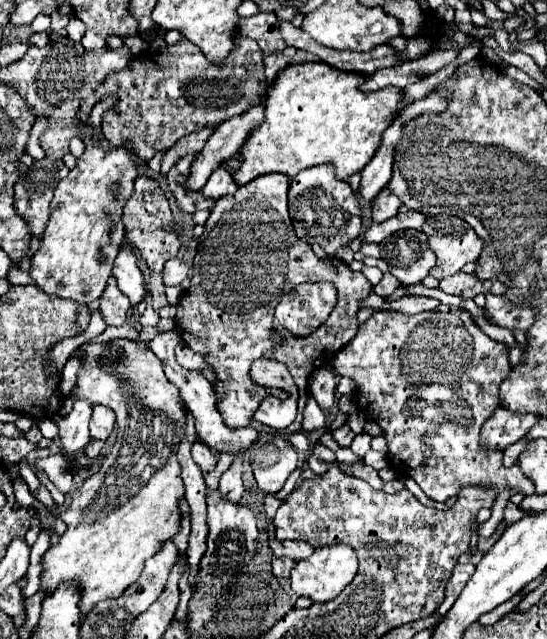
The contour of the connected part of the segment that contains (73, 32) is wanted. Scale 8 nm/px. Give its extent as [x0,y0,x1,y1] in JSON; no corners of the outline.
[66,16,84,42]

